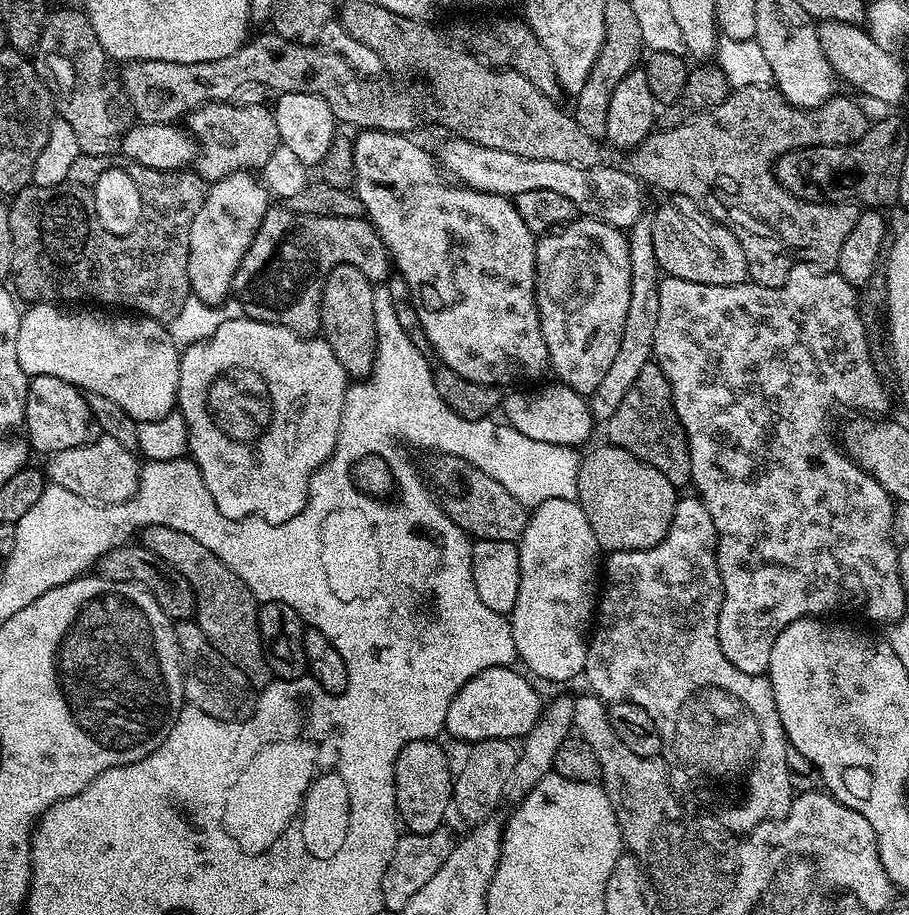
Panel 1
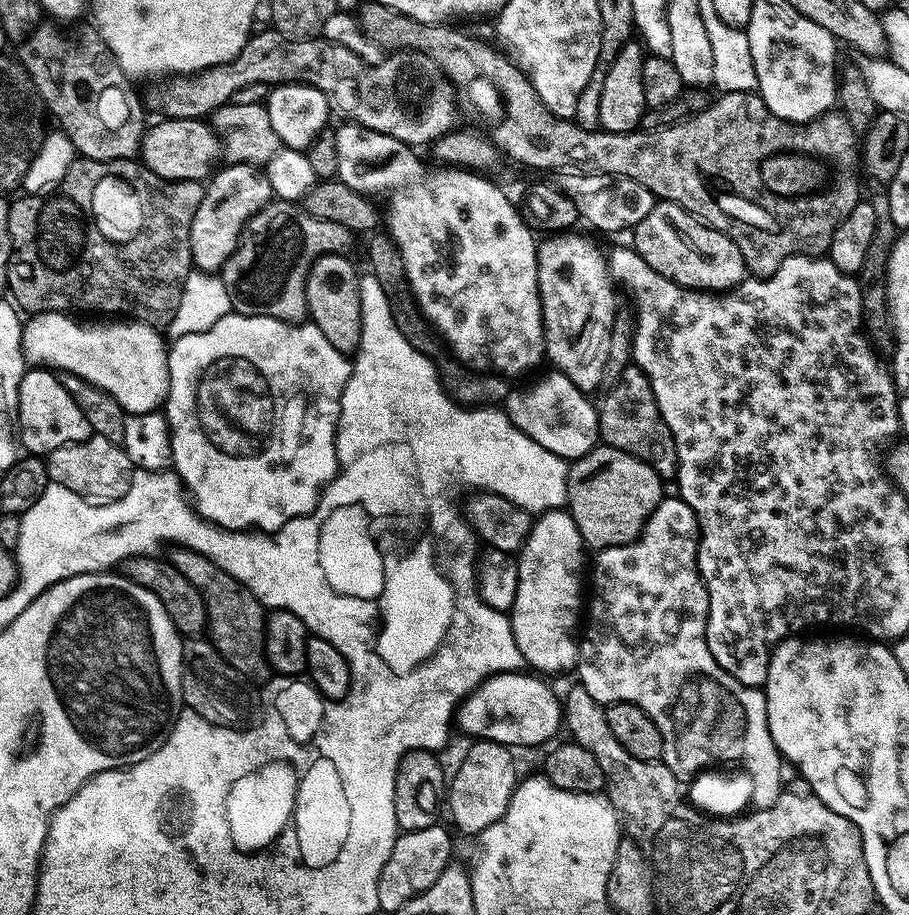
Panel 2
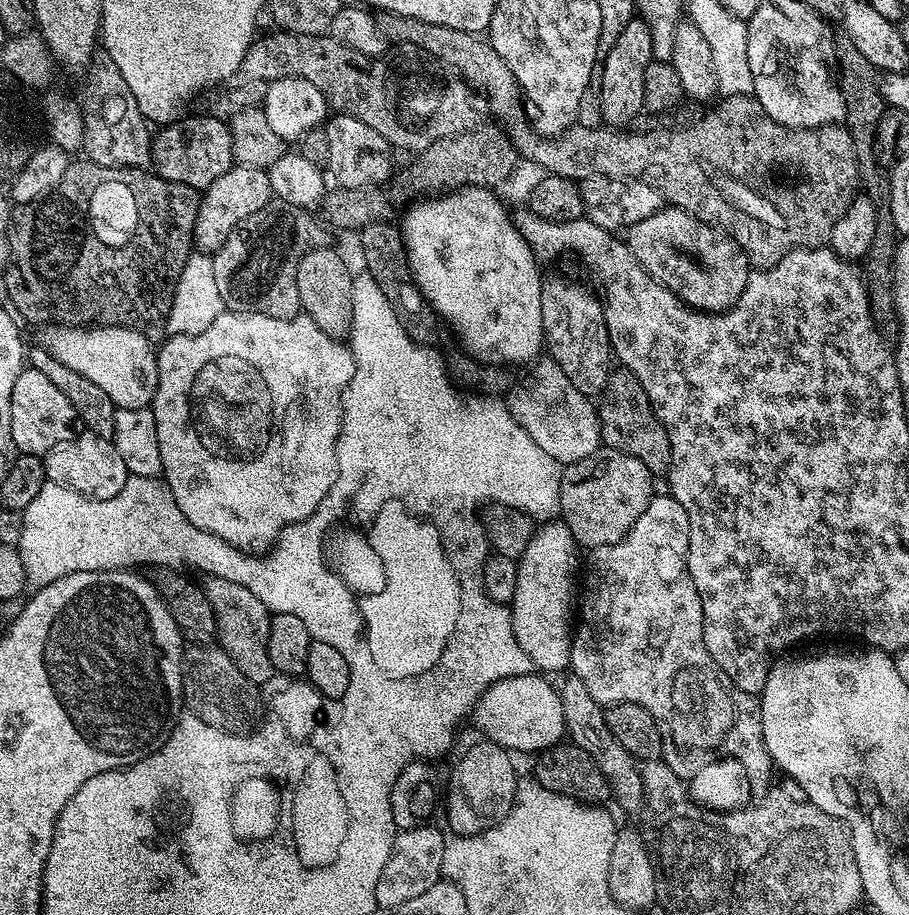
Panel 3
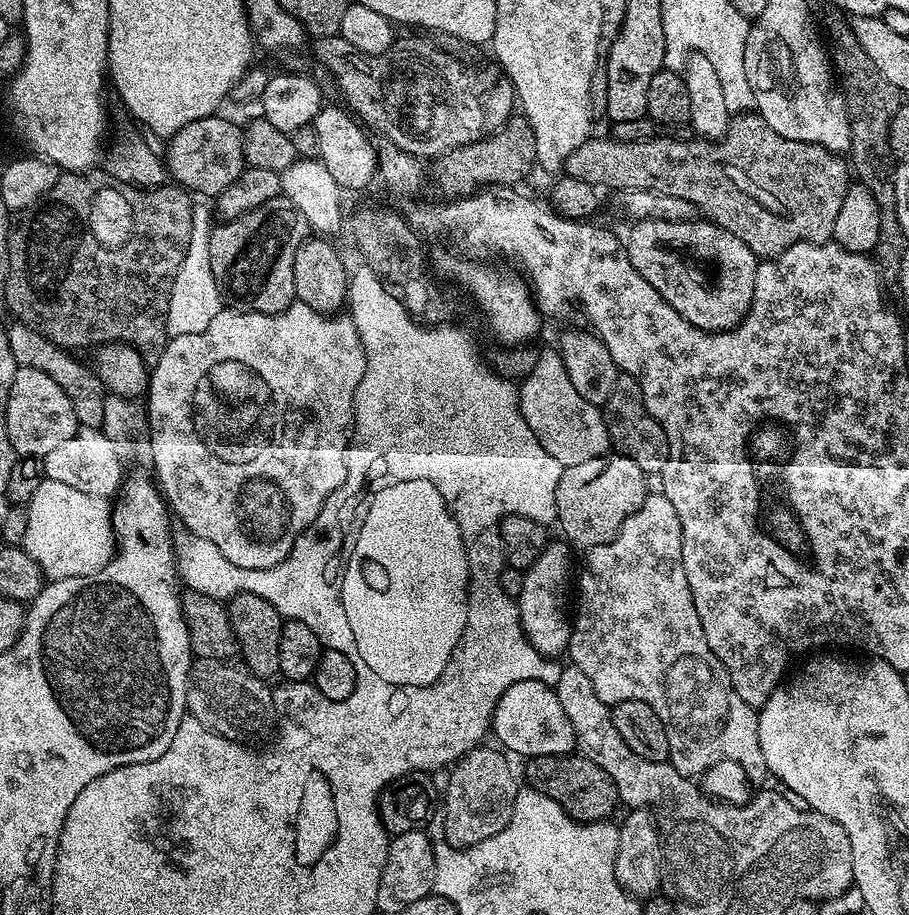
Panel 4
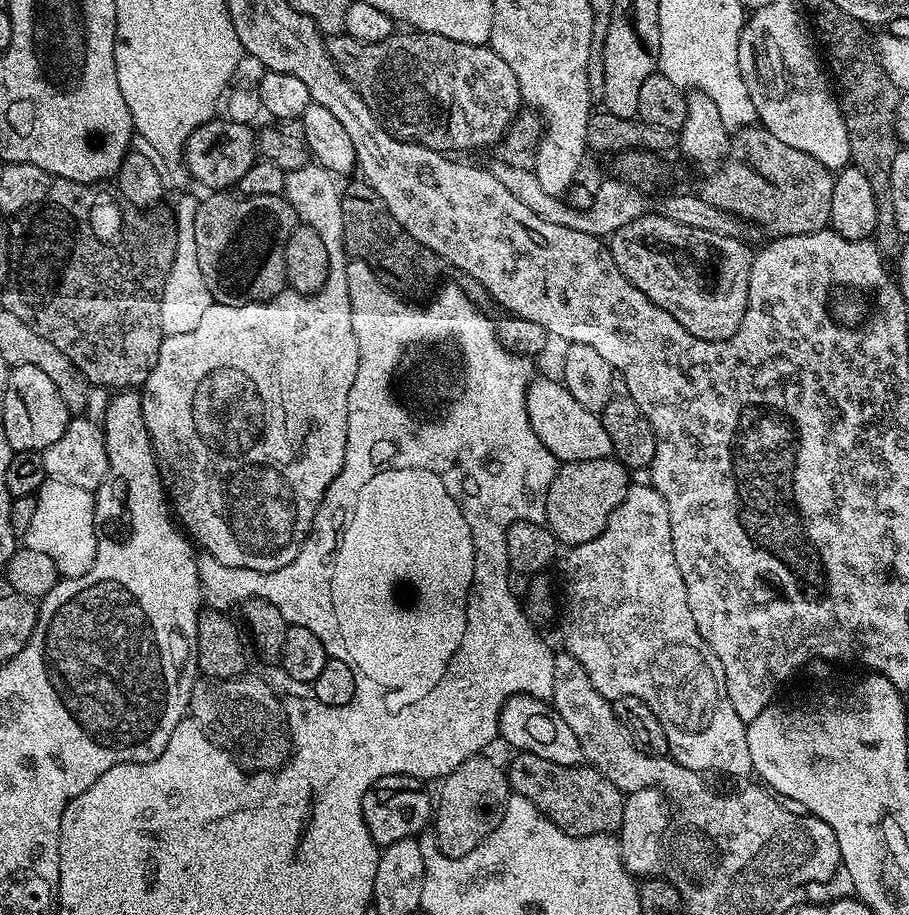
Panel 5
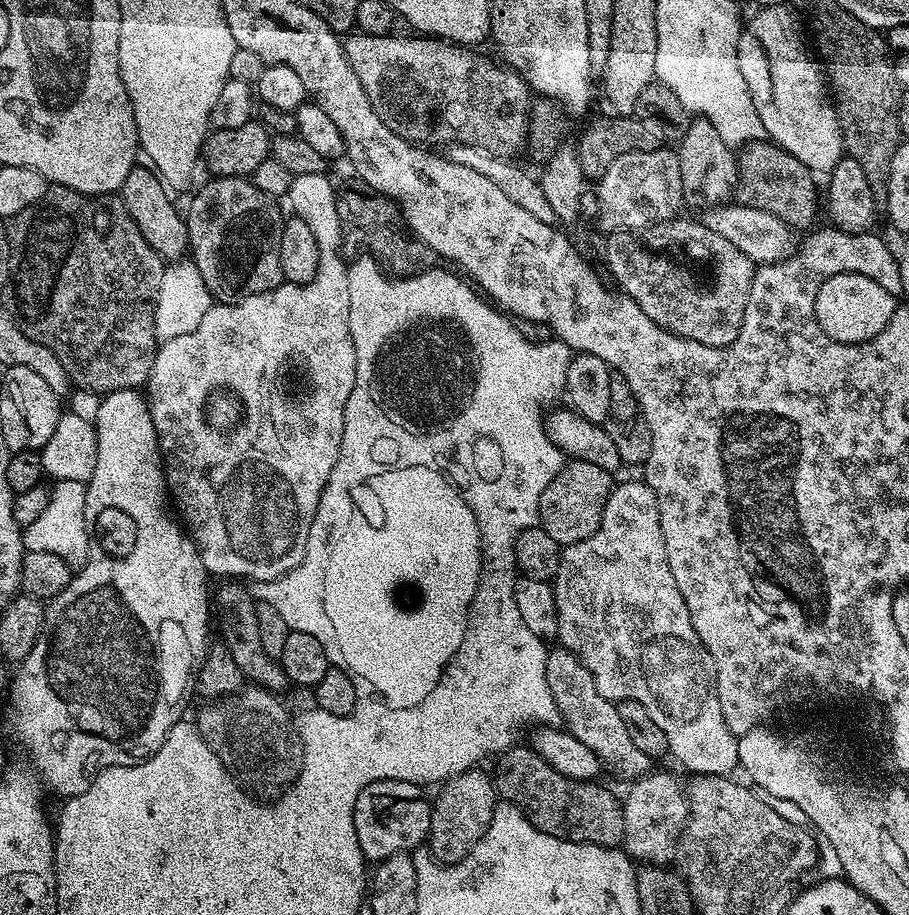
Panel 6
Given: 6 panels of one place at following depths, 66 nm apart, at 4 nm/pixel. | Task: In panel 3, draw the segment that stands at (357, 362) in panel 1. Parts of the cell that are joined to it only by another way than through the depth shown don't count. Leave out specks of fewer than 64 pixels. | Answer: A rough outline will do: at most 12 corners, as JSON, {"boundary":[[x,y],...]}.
{"boundary":[[319,246],[298,266],[303,315],[330,338],[351,333],[354,272]]}

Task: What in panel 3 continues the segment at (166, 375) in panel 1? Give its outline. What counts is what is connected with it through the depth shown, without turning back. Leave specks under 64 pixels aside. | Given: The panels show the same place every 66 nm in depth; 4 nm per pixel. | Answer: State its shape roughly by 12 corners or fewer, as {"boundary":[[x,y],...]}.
{"boundary":[[48,326],[43,347],[122,408],[156,396],[138,328]]}

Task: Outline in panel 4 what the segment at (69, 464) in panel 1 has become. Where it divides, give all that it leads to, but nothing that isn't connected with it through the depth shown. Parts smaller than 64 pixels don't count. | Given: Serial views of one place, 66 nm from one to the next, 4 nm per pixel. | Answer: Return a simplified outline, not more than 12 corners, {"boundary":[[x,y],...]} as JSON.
{"boundary":[[77,428],[43,458],[44,475],[115,497],[126,475],[100,428]]}

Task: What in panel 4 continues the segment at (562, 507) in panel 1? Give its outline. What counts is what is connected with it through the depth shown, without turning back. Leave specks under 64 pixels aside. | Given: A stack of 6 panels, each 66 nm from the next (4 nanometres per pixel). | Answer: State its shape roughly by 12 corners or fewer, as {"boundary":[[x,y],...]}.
{"boundary":[[549,542],[524,572],[524,636],[542,655],[568,651],[573,549]]}

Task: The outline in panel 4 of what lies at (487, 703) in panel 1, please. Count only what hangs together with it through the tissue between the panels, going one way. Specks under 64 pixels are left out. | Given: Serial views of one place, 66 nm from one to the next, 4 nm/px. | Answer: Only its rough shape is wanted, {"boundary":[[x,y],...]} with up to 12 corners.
{"boundary":[[514,682],[490,732],[523,758],[577,751],[555,691]]}

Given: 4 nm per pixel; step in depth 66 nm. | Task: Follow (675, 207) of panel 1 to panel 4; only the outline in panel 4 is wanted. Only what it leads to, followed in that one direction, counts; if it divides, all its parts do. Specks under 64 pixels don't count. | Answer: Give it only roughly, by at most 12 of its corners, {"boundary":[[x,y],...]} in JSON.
{"boundary":[[703,218],[638,220],[630,266],[686,322],[729,332],[758,258]]}

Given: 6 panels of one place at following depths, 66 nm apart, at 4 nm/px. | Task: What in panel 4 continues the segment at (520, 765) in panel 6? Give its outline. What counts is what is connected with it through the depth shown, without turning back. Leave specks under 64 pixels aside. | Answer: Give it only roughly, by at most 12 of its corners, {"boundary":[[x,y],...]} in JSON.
{"boundary":[[583,754],[534,756],[527,787],[573,820],[604,822],[616,787]]}

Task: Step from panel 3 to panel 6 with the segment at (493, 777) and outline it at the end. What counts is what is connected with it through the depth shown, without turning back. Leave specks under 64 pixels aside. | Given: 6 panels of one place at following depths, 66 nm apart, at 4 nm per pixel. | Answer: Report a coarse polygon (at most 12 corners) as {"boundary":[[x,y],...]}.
{"boundary":[[489,773],[434,796],[426,846],[441,864],[474,850],[498,803]]}

